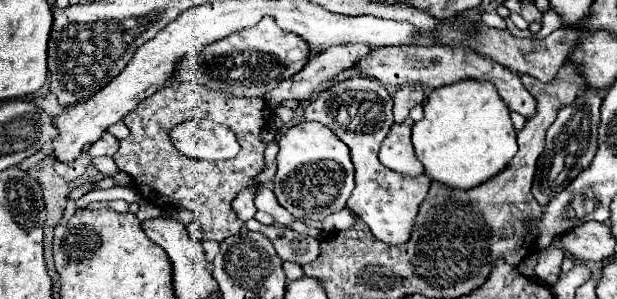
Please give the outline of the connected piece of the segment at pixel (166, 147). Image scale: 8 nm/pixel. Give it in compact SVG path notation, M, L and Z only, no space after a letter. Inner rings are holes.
M174 82L144 98L124 118L130 136L120 140L120 148L112 158L122 172L128 172L134 178L134 184L144 198L160 206L174 204L178 208L192 210L196 214L196 222L202 226L204 238L220 242L242 230L242 222L236 218L230 202L240 190L254 186L256 174L264 168L266 144L260 140L260 130L266 126L268 118L270 112L262 98L232 98L220 92L210 92L200 84ZM188 118L212 118L214 122L226 124L242 146L240 154L218 162L192 160L180 154L170 140L170 130Z

